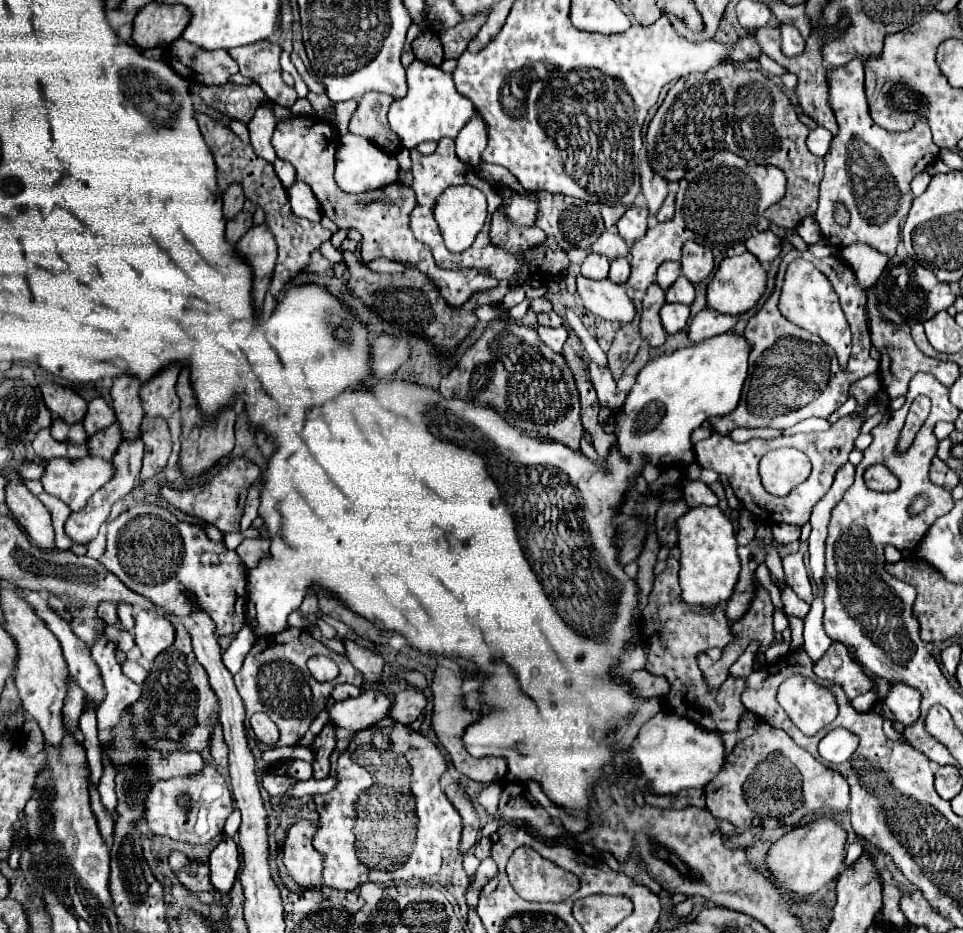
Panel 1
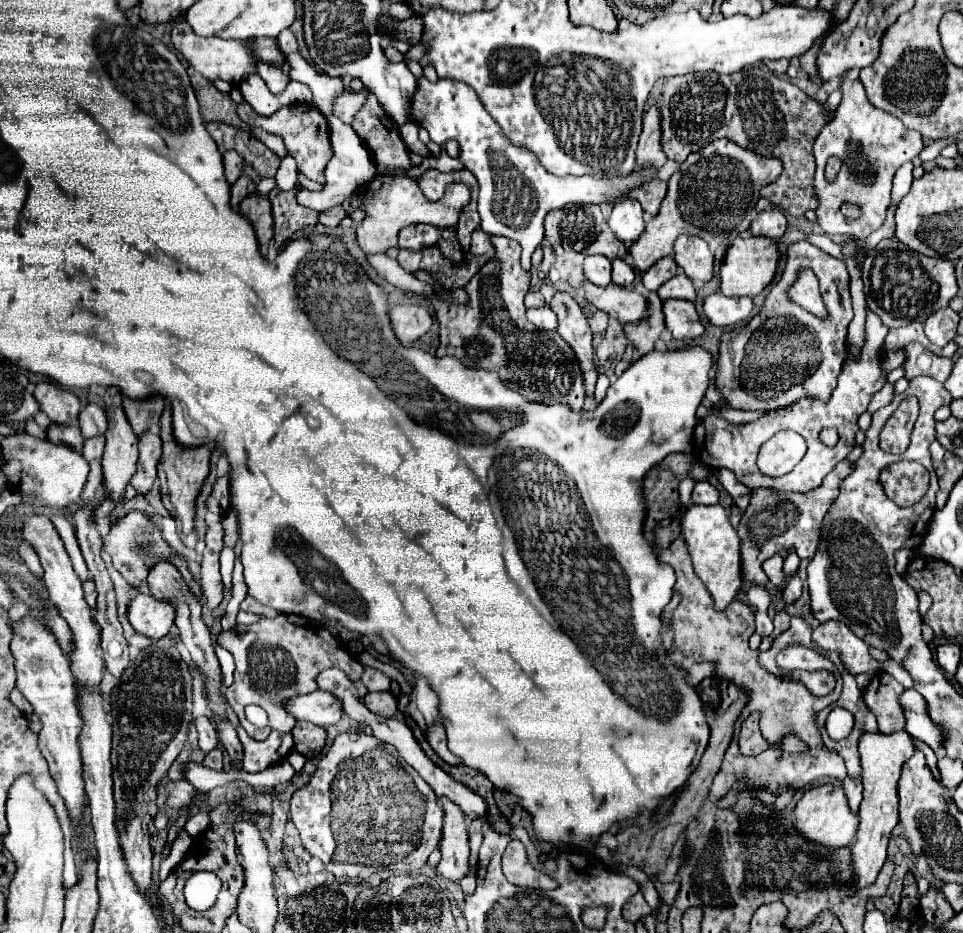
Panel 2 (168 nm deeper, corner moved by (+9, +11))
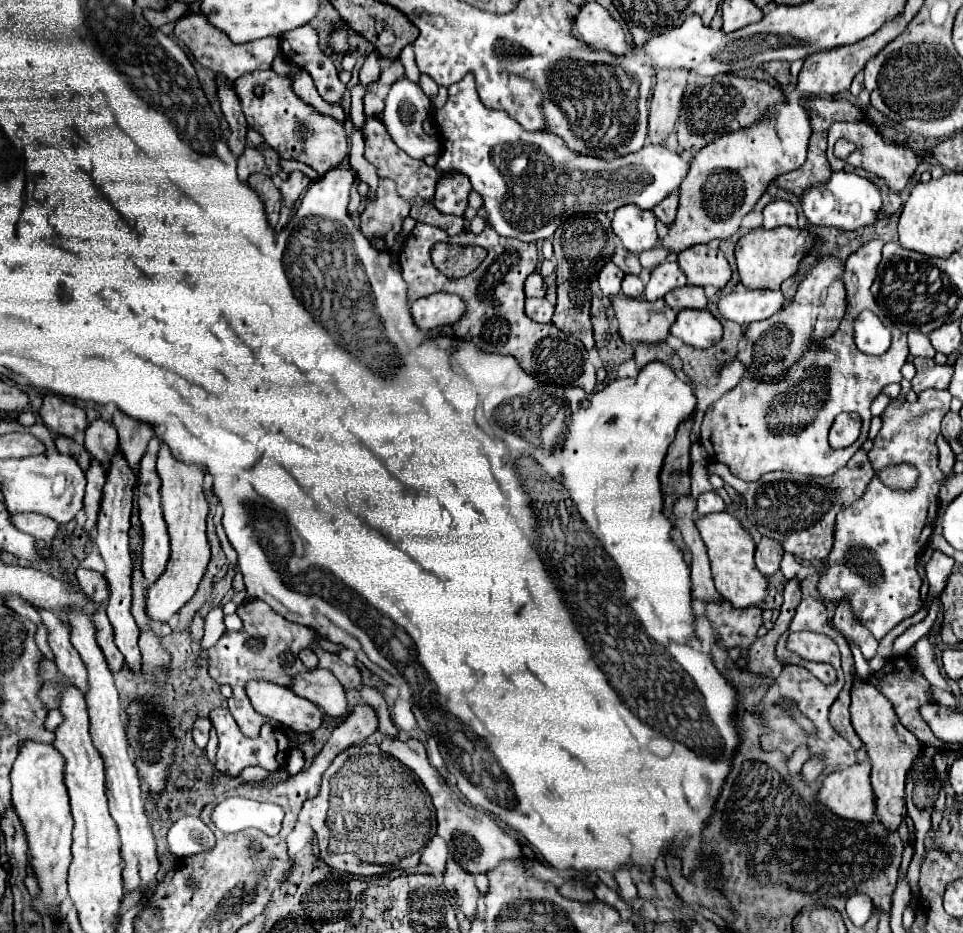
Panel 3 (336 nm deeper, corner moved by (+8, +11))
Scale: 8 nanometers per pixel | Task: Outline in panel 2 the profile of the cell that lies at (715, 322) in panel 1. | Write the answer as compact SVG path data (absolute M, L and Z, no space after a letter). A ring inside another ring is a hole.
M714 293L704 299L704 313L710 323L718 327L746 323L752 317L752 311L752 297L726 297L722 293Z

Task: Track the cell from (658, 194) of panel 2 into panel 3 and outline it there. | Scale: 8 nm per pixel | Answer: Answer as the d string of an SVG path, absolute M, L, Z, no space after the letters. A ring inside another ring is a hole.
M671 193L667 199L663 199L659 205L653 207L653 213L659 221L663 221L665 225L671 223L675 219L675 213L677 213L677 203L679 203L679 195L677 193Z

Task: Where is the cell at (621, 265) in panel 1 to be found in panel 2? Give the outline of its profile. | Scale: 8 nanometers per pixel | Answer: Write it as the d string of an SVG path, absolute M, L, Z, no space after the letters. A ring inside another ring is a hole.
M622 259L612 261L612 283L628 287L634 283L634 279L636 279L636 273L628 263L624 263Z

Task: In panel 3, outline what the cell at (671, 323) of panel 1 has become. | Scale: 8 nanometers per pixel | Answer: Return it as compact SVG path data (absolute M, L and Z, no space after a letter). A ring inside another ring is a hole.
M681 309L671 325L673 337L679 337L683 343L699 349L715 345L721 339L721 333L721 323L705 309Z

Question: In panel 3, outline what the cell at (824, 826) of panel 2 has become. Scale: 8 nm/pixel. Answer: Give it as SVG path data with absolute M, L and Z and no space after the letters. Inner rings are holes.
M869 761L851 765L829 773L821 785L819 801L829 807L831 813L851 821L871 821L875 815L873 789L869 783Z

